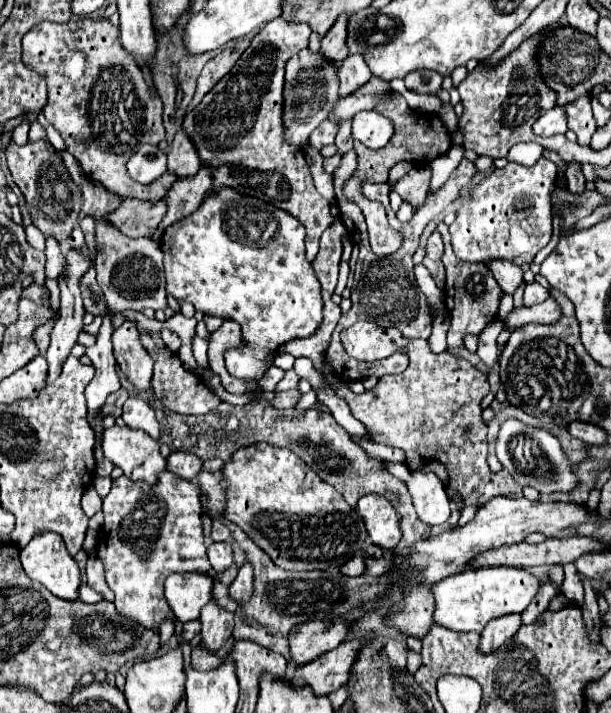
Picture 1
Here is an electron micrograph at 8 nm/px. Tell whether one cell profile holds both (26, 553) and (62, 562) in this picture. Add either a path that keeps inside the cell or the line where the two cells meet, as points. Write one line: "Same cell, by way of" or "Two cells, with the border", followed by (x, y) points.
Same cell, by way of (34, 554)

